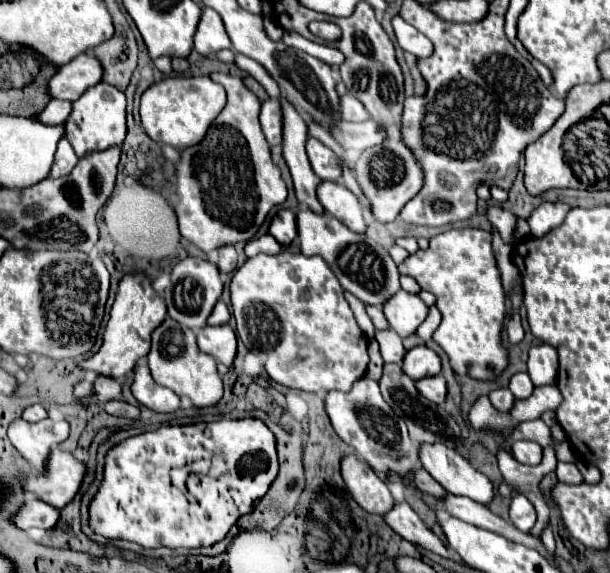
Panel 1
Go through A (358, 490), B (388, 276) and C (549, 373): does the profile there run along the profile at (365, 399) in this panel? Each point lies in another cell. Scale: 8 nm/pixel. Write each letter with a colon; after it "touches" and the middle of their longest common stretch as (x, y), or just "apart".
A: touches (368, 464)
B: apart
C: apart

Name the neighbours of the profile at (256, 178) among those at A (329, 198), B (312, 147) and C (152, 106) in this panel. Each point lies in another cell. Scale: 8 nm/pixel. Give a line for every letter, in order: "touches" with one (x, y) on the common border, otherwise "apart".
A: apart
B: apart
C: touches (215, 116)

